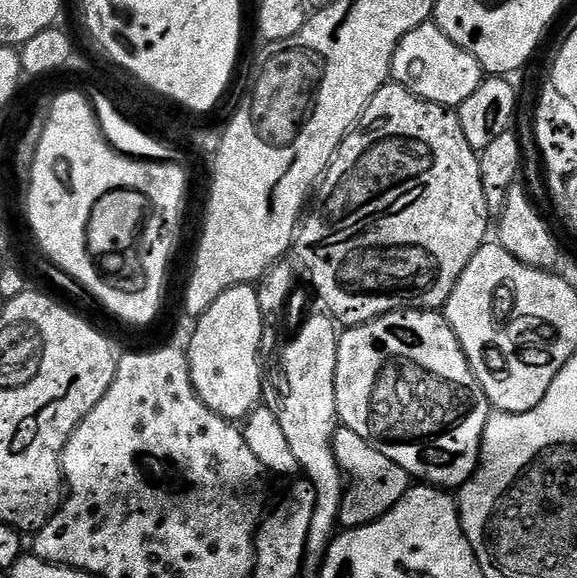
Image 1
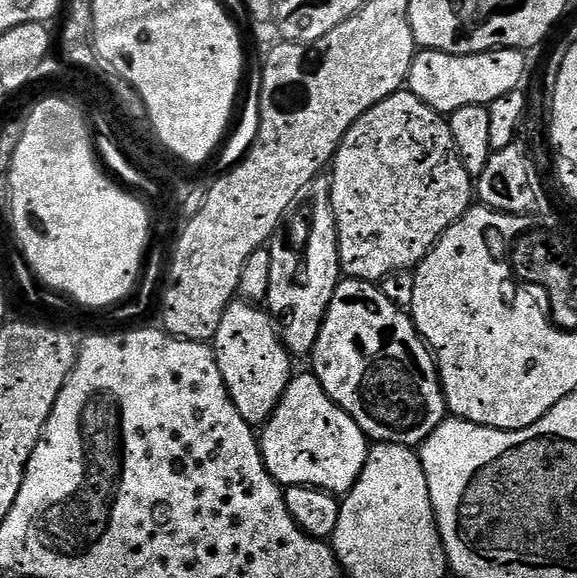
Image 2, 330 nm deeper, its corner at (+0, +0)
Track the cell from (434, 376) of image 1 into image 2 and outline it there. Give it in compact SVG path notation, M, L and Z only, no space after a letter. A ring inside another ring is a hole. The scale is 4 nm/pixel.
M341 279L334 290L316 345L312 347L310 368L318 382L322 382L328 397L346 410L354 422L358 422L369 441L416 448L430 438L430 434L434 434L436 427L449 415L448 403L444 401L436 357L418 334L411 315L376 288L379 287L367 280Z

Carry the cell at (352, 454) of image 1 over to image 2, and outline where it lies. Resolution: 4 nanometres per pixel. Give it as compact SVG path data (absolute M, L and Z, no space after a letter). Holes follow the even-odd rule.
M308 370L289 380L274 414L262 425L258 439L266 470L277 484L304 484L333 494L347 494L358 482L370 447L358 422L328 397L322 382Z

